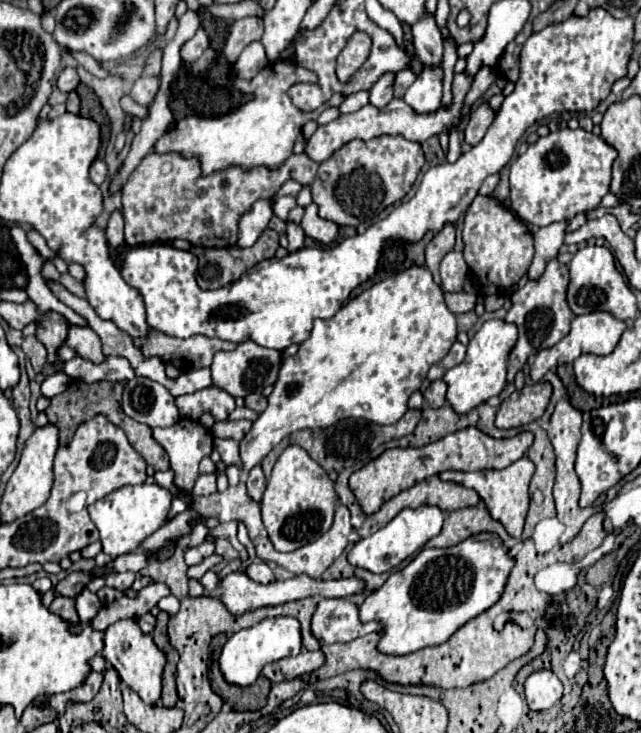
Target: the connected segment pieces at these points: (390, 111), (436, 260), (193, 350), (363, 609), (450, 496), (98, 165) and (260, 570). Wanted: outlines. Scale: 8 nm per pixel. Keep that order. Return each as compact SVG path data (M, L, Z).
M460 72L454 74L454 82L452 82L452 104L450 106L440 106L436 112L426 112L426 114L416 114L404 100L394 98L390 100L384 108L376 108L366 104L364 108L360 108L358 112L352 114L342 114L340 118L336 118L334 122L326 124L326 126L318 126L318 130L310 136L310 140L306 142L305 153L314 160L314 162L324 162L328 160L336 150L340 150L344 144L348 144L350 140L370 140L382 134L402 134L408 140L414 142L424 142L430 136L436 136L448 128L452 128L454 124L458 124L462 120L462 110L464 110L464 98L466 92L472 86L472 76L468 72Z
M448 224L426 246L426 268L432 272L436 284L440 284L440 276L438 276L440 260L454 248L454 236L456 236L456 228L454 224Z
M150 330L140 346L144 358L160 358L164 364L176 366L180 372L208 368L212 364L212 356L218 350L234 350L236 344L220 338L208 336L192 336L188 340L172 338L160 334L158 330Z
M476 534L452 548L424 548L406 568L390 574L390 578L374 592L370 592L360 606L360 622L376 620L382 624L382 638L378 642L378 652L390 656L404 656L416 650L444 644L462 624L470 618L482 614L504 592L506 578L514 566L514 560L508 556L504 544L496 534Z
M432 476L432 478L426 478L418 484L414 484L408 490L400 492L398 496L390 498L388 502L384 502L382 508L376 512L378 516L376 514L368 516L364 526L356 528L356 532L364 538L370 532L374 532L376 528L388 524L404 508L418 508L422 504L432 504L444 512L452 512L458 508L476 506L478 502L480 502L480 496L474 490L464 488L456 482L442 482L438 476Z
M96 160L94 164L92 164L92 170L90 170L90 178L92 178L92 182L96 182L98 186L106 180L106 176L108 176L108 166L106 166L106 162L104 160Z
M254 562L254 564L246 570L246 574L248 574L252 580L260 582L260 584L274 582L274 572L270 570L270 566L268 566L266 562Z

